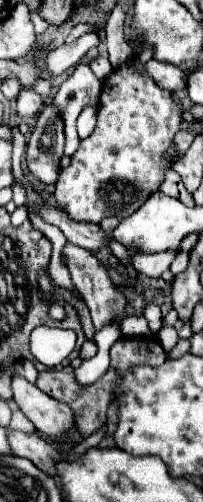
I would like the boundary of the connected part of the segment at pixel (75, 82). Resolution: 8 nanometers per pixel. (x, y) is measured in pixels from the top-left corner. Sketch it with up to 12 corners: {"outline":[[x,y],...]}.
{"outline":[[79,64],[55,94],[65,154],[79,148],[75,126],[85,106],[97,104],[101,82]]}

